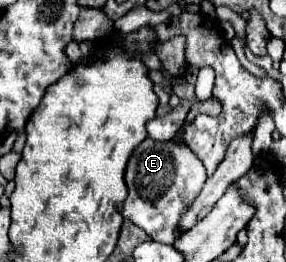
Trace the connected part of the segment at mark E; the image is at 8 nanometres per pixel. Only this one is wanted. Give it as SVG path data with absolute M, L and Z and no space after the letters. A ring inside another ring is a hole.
M146 138L130 156L128 168L126 168L126 186L128 186L128 198L120 204L120 212L126 220L140 226L152 240L162 244L174 244L182 230L180 220L186 214L186 210L192 204L188 194L190 190L202 190L208 174L204 164L188 150L186 144L172 142L152 142L152 138Z

